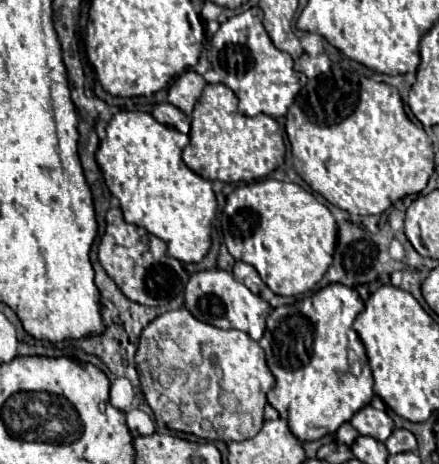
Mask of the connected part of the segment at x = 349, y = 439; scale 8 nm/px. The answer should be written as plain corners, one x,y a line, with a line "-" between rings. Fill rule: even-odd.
344,423
344,425
336,431
336,439
338,439
340,443
348,445
348,447
356,441
356,437
358,437
358,431
356,431
350,423

